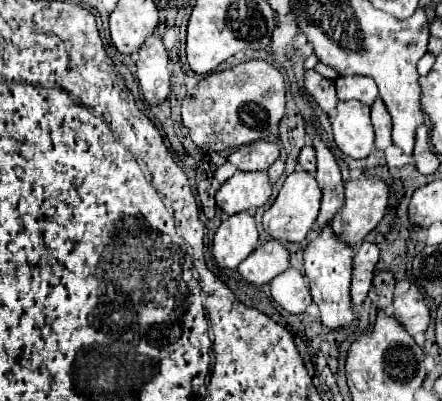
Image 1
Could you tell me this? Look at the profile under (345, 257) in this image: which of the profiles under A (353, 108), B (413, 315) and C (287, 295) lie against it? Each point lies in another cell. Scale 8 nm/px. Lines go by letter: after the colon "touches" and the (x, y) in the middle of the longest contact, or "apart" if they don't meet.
A: apart
B: apart
C: touches (308, 286)

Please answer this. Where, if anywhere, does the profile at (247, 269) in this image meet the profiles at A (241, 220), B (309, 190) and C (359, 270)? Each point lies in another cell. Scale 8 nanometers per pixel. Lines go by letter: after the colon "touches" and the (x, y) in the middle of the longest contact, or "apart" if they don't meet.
A: touches (247, 256)
B: touches (280, 241)
C: apart

